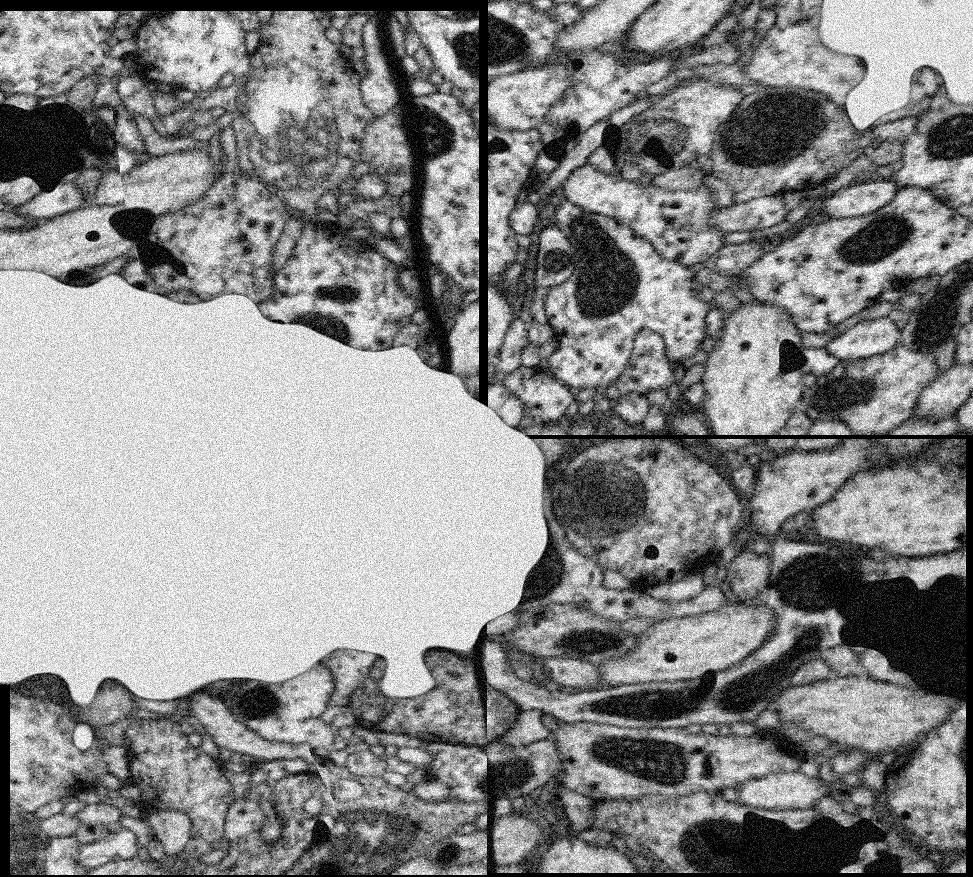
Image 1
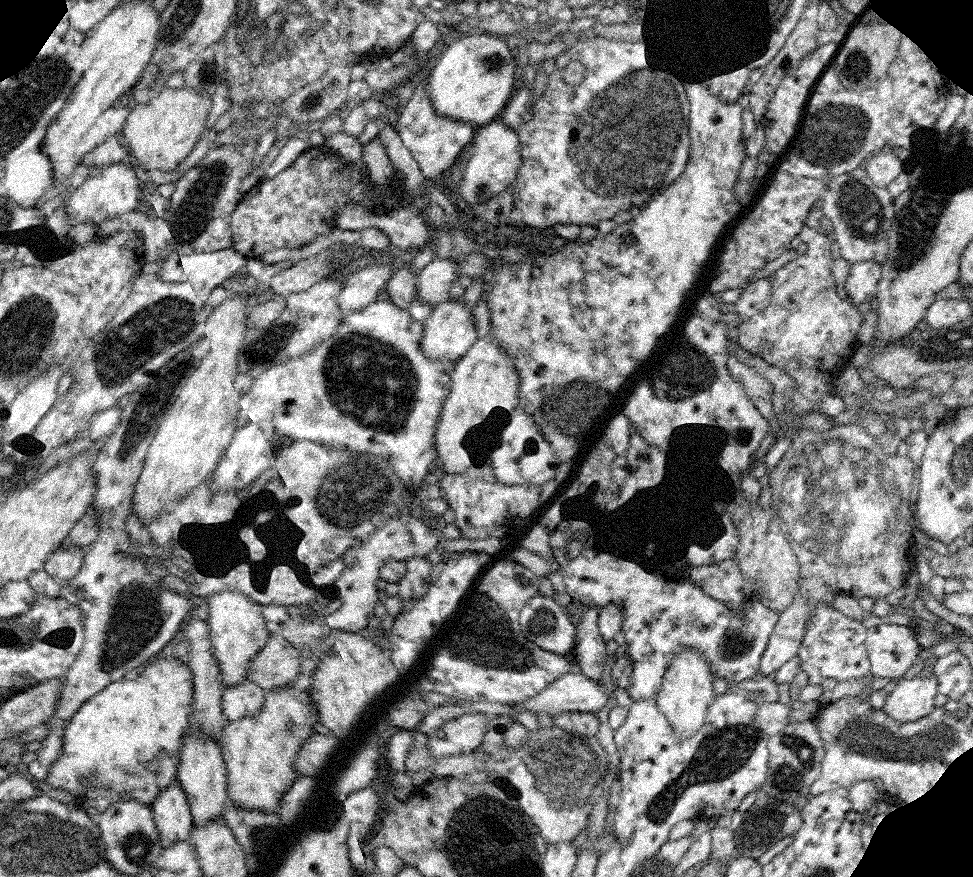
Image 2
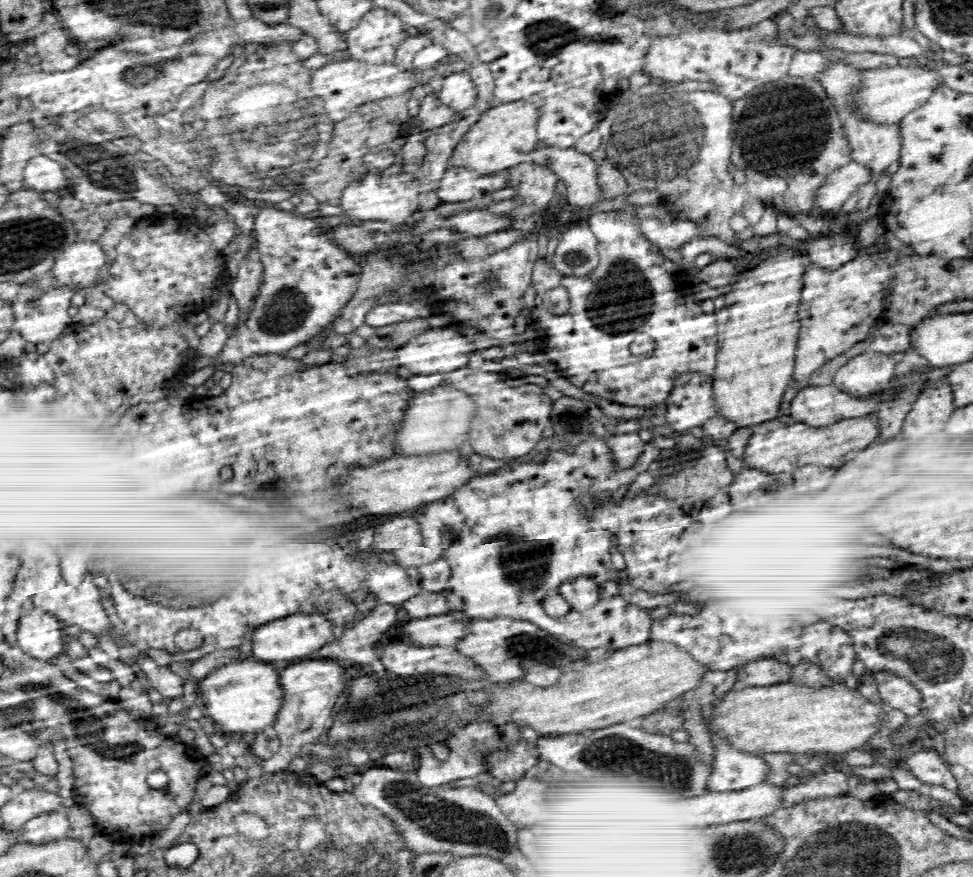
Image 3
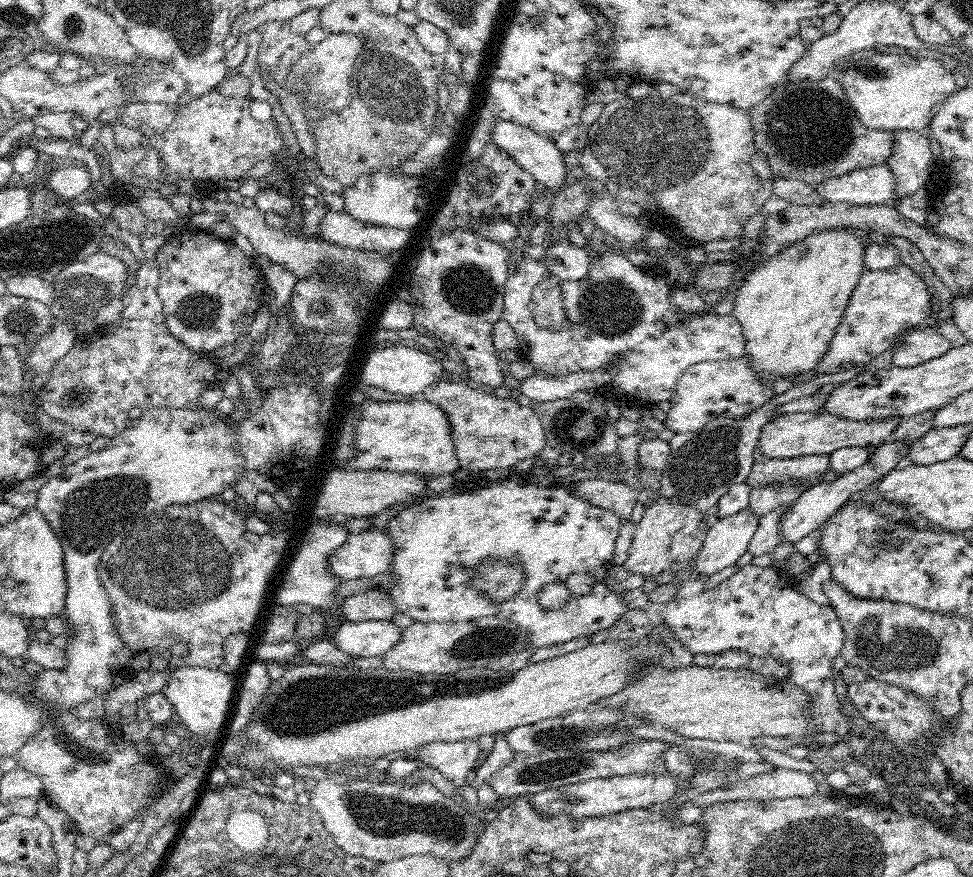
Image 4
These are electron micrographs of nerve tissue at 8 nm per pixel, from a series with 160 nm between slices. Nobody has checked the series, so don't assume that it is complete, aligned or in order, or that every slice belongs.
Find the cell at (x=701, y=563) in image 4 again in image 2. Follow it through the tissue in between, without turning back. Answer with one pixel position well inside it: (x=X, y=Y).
(x=237, y=633)

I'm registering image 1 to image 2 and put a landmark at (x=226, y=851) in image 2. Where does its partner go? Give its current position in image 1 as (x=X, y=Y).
(x=955, y=356)

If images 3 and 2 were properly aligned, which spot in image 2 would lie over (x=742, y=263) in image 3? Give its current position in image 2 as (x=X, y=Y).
(x=412, y=728)

